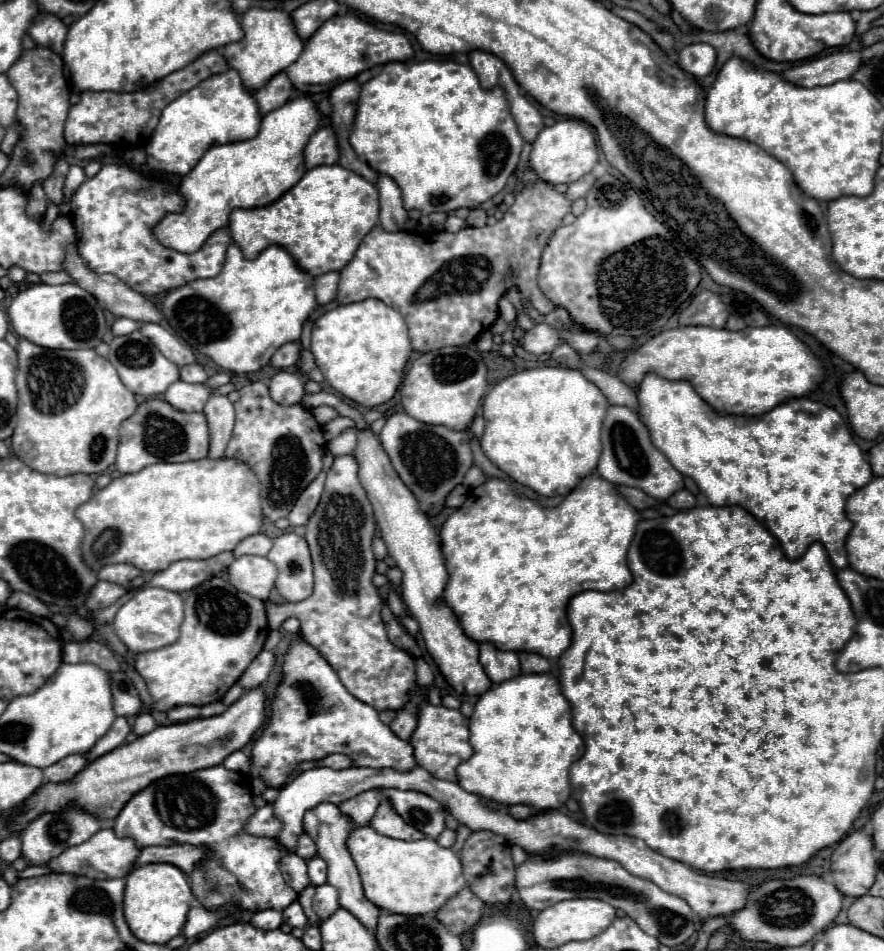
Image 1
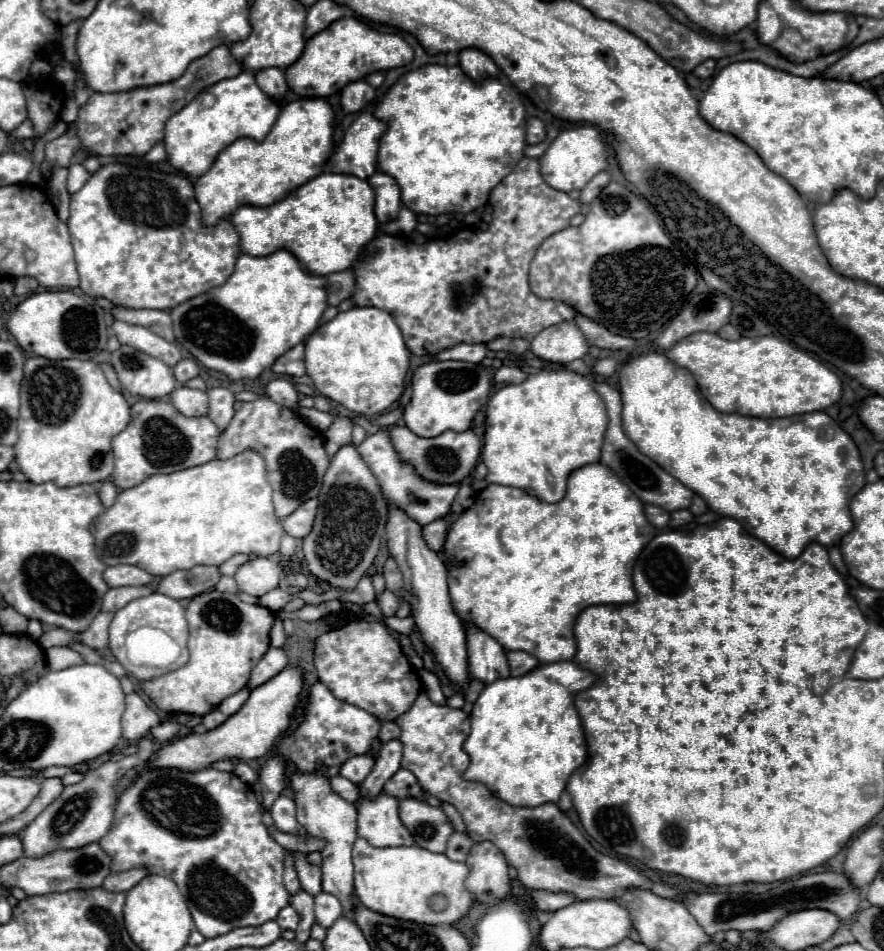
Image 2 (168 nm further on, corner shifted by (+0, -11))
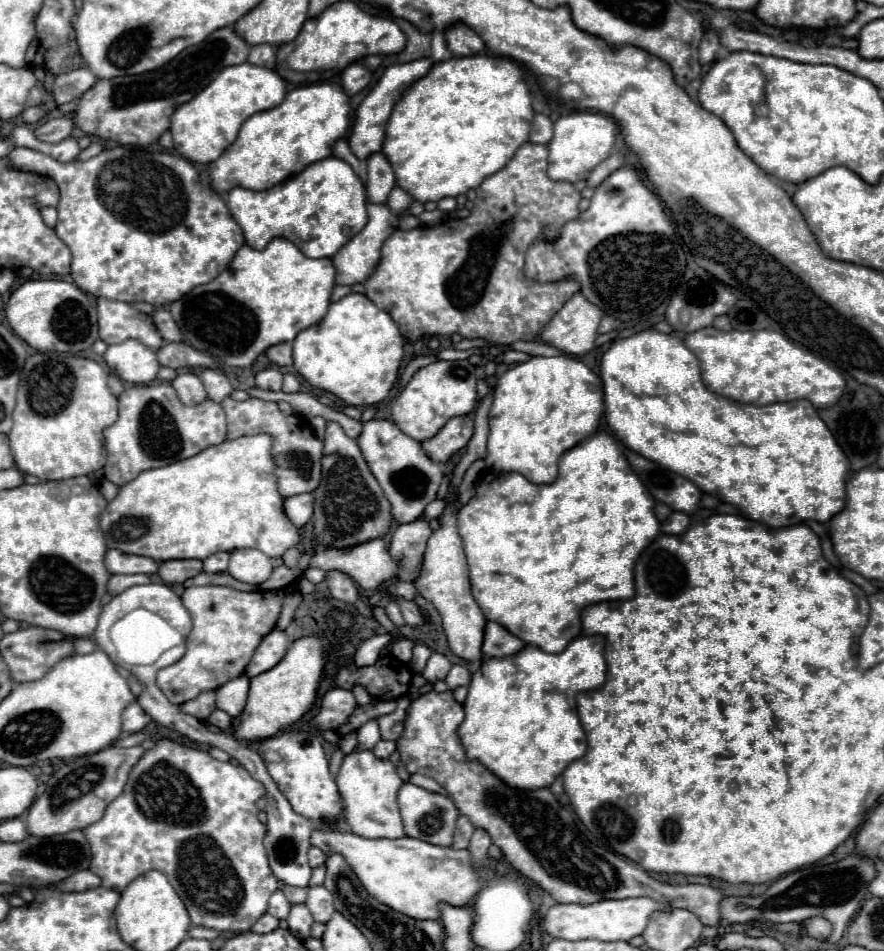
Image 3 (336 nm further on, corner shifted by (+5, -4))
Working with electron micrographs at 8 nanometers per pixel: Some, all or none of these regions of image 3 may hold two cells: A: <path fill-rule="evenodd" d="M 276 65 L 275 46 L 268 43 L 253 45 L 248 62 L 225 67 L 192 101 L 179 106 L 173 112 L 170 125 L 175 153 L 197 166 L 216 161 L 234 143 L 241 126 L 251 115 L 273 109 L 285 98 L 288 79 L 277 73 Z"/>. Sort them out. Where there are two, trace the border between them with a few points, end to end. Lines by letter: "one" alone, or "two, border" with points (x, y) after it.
A: two, border (248, 62), (252, 61), (255, 64), (266, 65), (273, 69)

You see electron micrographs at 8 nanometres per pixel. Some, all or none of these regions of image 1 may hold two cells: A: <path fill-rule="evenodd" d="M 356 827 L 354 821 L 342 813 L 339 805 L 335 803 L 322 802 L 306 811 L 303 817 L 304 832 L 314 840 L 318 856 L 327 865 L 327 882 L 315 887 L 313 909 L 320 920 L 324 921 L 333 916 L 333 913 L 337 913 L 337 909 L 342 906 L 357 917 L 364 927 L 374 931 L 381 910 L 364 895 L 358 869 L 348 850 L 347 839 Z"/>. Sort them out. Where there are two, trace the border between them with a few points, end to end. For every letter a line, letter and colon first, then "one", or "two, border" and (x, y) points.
A: two, border (326, 882), (337, 890), (340, 906)

